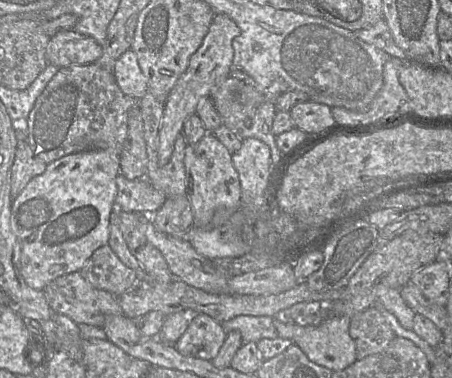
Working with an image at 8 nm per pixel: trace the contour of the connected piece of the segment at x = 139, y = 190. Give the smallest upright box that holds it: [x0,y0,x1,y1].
[116,174,167,215]

